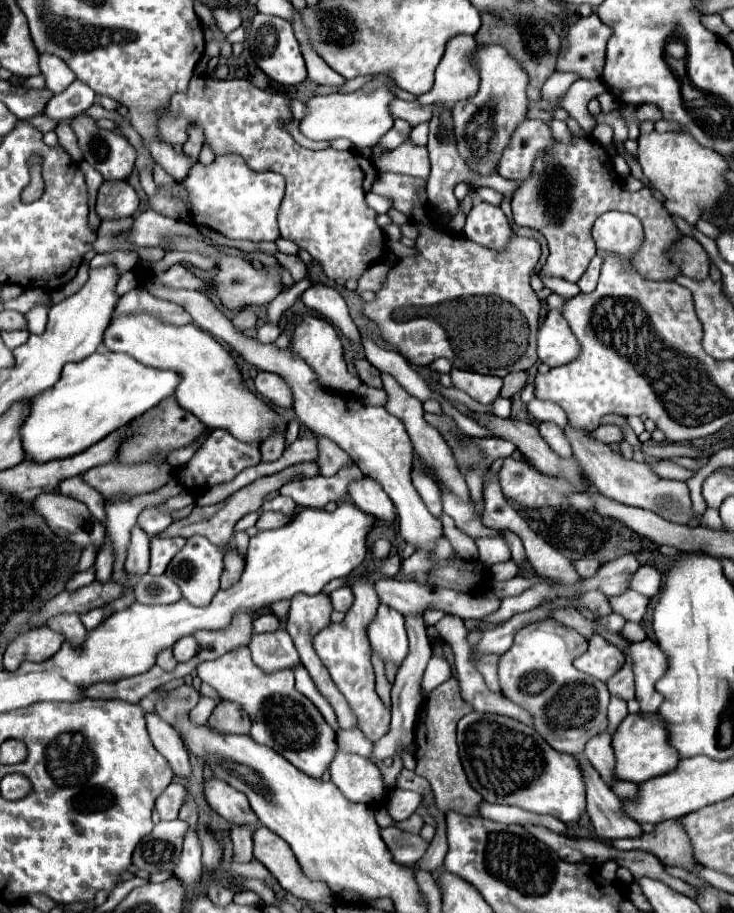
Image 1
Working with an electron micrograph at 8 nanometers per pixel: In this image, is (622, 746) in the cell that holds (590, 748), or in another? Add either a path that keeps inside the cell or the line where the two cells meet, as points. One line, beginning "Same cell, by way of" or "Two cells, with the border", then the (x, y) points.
Two cells, with the border (611, 733), (611, 747), (613, 748), (615, 760), (613, 773), (616, 777), (616, 780)

